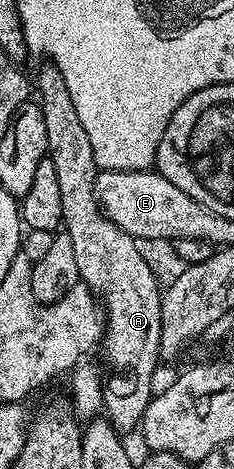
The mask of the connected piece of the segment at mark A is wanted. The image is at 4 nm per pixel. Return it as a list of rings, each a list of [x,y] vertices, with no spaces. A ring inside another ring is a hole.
[[[54,65],[39,75],[38,102],[45,117],[45,137],[49,158],[57,168],[57,181],[61,188],[61,209],[63,210],[62,226],[65,233],[73,241],[73,253],[77,256],[77,269],[80,280],[95,292],[100,304],[105,308],[105,330],[101,340],[103,359],[107,362],[107,371],[111,376],[102,384],[103,407],[106,418],[111,420],[116,431],[124,433],[138,428],[143,422],[143,415],[153,398],[151,378],[155,375],[155,366],[161,363],[159,342],[161,341],[161,286],[155,280],[151,267],[145,256],[139,252],[140,244],[131,238],[111,220],[95,198],[95,176],[97,168],[93,157],[93,145],[89,145],[89,136],[81,125],[81,117],[77,117],[77,109],[73,109],[73,97],[69,97],[69,89],[65,89],[65,77]]]

